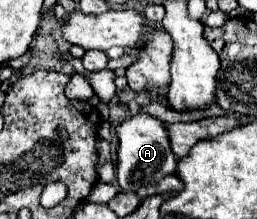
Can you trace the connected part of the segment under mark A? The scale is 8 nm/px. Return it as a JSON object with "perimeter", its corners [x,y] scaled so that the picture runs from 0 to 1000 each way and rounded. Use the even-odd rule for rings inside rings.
{"perimeter":[[[525,521],[455,575],[463,621],[463,694],[455,694],[455,831],[471,868],[525,877],[541,849],[619,831],[650,795],[673,795],[689,767],[689,731],[665,694],[658,603],[642,557],[588,521]]]}

